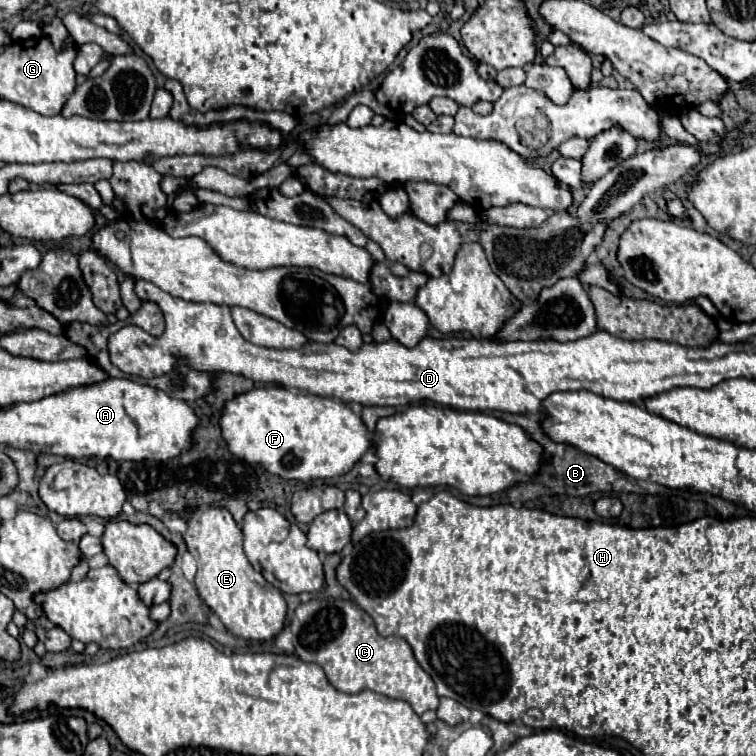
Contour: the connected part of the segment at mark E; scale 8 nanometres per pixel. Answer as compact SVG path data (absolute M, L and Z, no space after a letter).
M206 508L202 512L188 510L188 530L184 534L188 552L198 562L196 590L200 598L218 614L222 624L246 640L274 638L286 620L286 602L282 592L256 574L242 548L242 528L234 522L226 508Z

